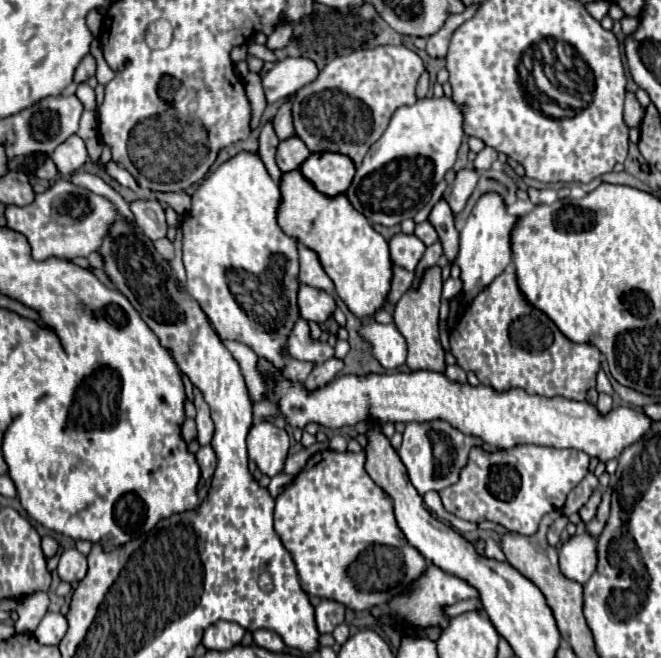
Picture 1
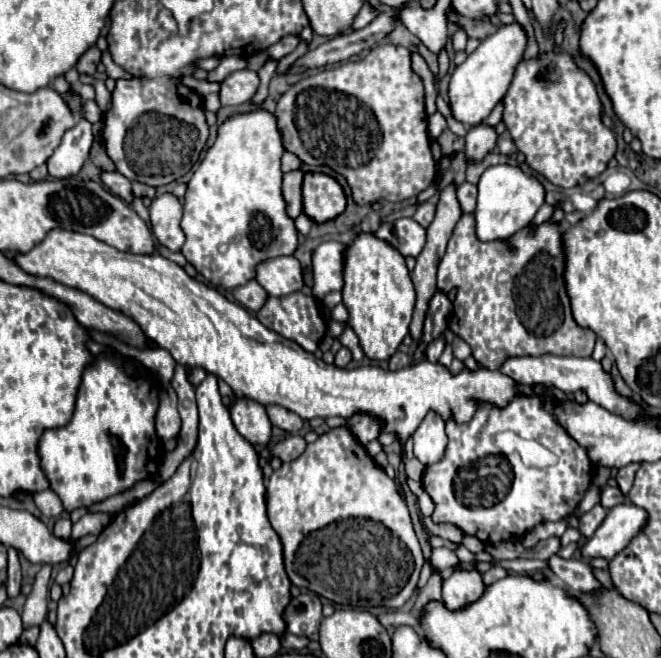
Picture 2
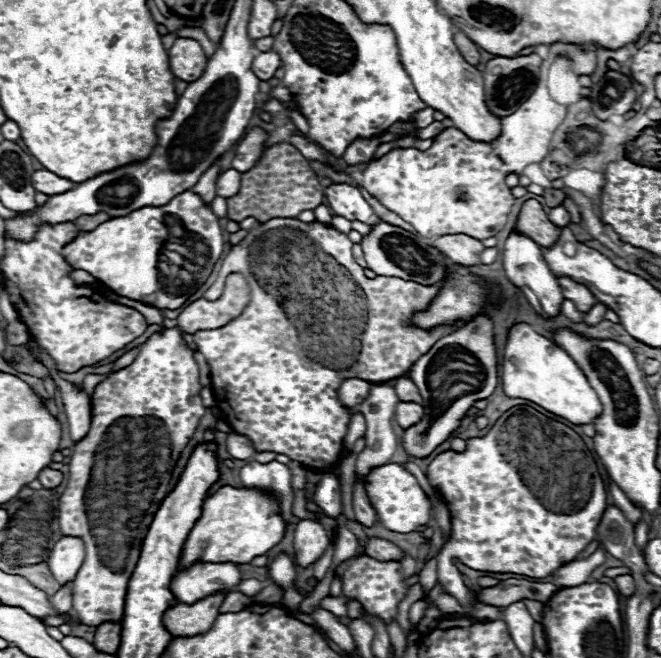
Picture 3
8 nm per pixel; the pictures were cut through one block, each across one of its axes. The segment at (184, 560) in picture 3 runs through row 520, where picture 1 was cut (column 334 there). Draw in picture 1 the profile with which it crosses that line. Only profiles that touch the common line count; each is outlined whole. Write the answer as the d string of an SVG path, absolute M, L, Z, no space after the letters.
M300 170L282 172L280 194L278 226L284 234L318 254L324 272L334 282L336 294L344 304L360 318L372 316L380 306L384 306L392 280L388 242L372 228L364 214L352 208L346 194L326 196L318 192Z

